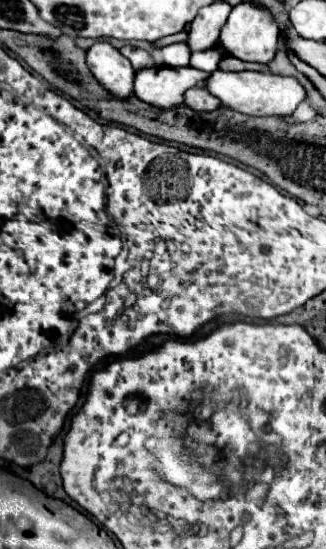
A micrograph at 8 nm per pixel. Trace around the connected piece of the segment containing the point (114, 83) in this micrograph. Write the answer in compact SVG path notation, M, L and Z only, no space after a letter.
M95 42L87 52L87 64L97 82L111 92L111 96L117 100L127 100L133 96L135 70L109 42Z

